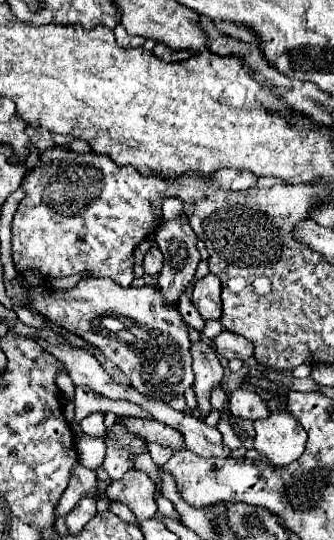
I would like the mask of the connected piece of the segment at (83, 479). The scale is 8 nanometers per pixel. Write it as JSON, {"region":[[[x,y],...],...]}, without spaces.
{"region":[[[76,463],[70,471],[70,485],[66,487],[58,507],[56,507],[56,517],[66,515],[84,495],[94,495],[98,497],[98,479],[96,473],[92,469],[82,467],[80,463]]]}

